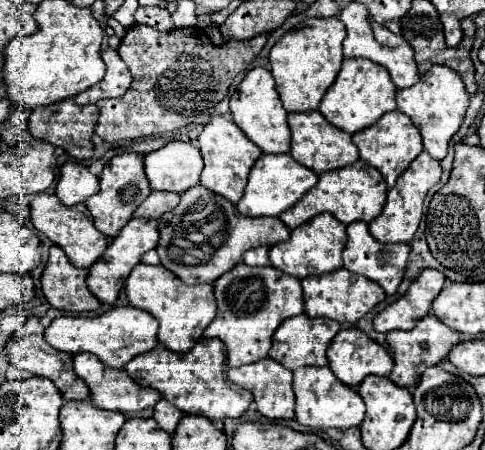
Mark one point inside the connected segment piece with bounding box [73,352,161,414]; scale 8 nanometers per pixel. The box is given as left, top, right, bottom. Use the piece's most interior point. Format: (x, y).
(111, 389)

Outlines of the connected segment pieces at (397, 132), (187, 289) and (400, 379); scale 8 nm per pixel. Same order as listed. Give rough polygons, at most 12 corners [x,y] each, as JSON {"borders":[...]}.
{"borders":[[[385,114],[353,134],[361,160],[389,188],[421,154],[407,114]],[[137,264],[125,292],[159,342],[189,352],[217,314],[213,286]],[[427,314],[413,330],[391,330],[389,378],[415,388],[459,342],[459,332]]]}

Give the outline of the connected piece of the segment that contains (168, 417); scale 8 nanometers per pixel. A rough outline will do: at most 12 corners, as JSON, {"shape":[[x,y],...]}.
{"shape":[[159,400],[153,412],[157,424],[173,434],[183,412]]}

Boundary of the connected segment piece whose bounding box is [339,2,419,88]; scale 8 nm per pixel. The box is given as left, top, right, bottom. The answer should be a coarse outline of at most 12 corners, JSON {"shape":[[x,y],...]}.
{"shape":[[351,2],[339,20],[347,28],[345,58],[387,68],[397,88],[419,80],[403,36],[371,20]]}

